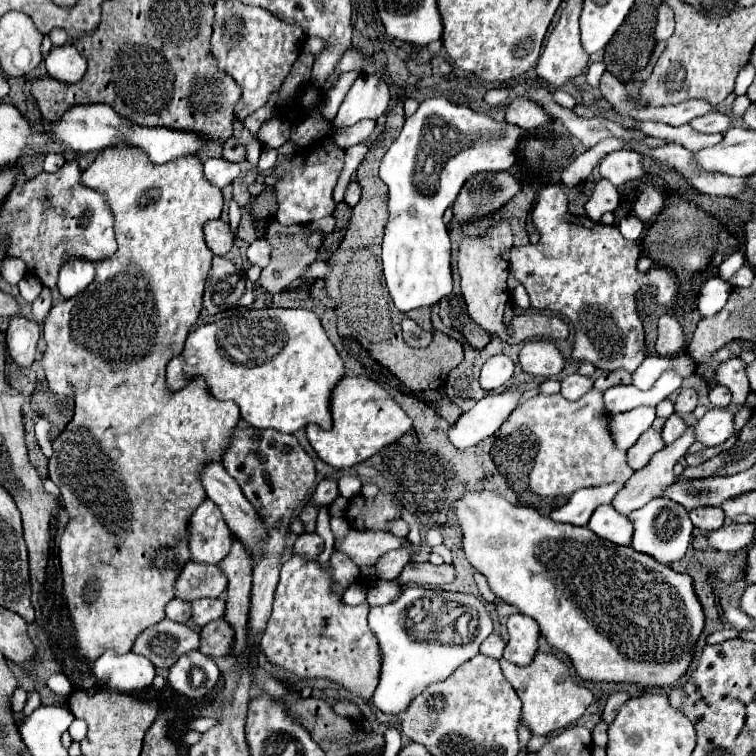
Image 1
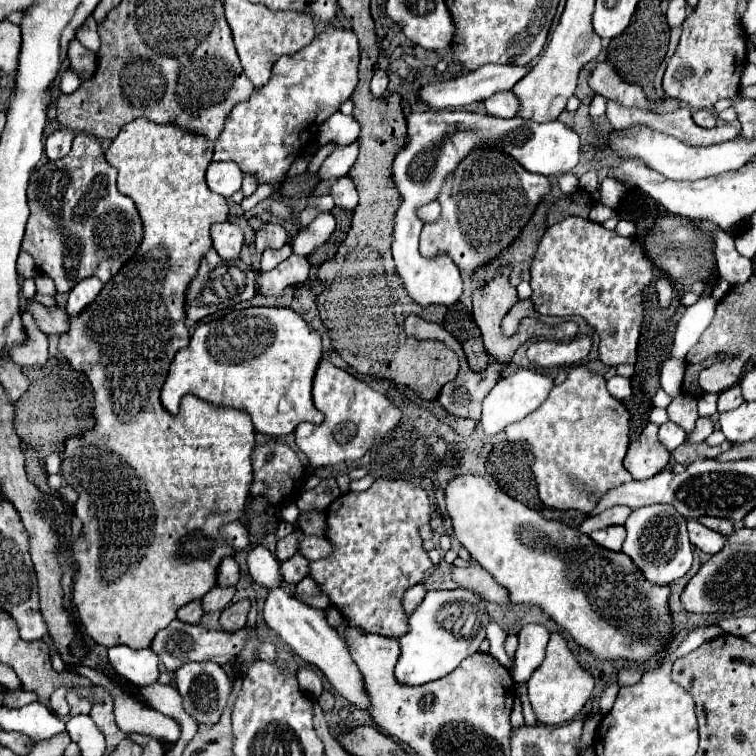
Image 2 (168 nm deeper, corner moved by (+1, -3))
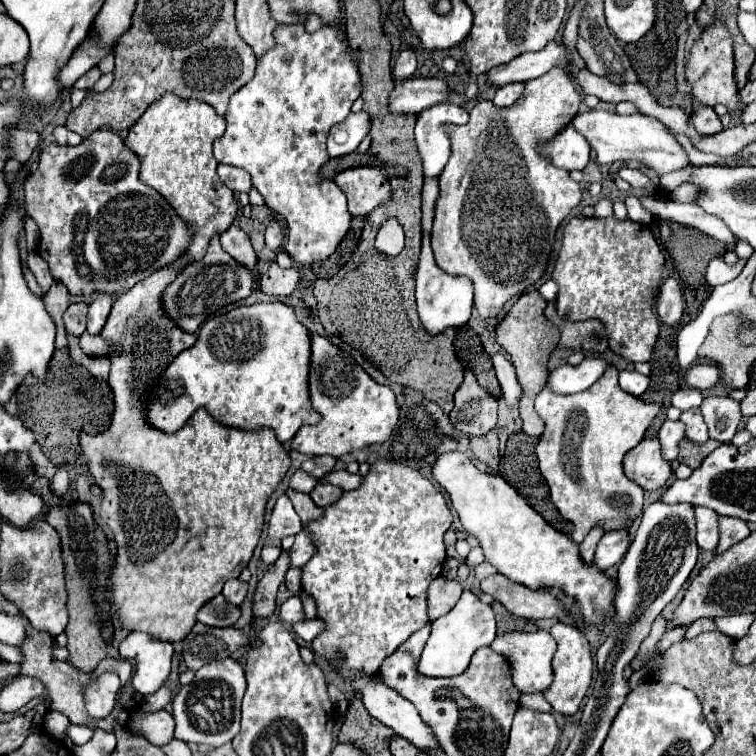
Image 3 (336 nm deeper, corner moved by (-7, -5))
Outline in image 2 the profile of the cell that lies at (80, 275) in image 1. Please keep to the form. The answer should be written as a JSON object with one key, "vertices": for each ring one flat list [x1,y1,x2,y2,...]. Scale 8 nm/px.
{"vertices":[[87,277,81,283,77,283,71,293,69,293,69,301,67,301,67,313,69,315,77,315,83,309,89,307,89,303,93,303,97,299,97,293,101,291,103,283,97,277]]}

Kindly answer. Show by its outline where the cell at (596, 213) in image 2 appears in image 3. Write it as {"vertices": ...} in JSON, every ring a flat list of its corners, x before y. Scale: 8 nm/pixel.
{"vertices":[[627,197,625,199,625,207,627,207,627,217,631,219,631,221,635,221,635,223,641,223,641,225,647,225,647,223,651,223,651,213,647,213,641,205,639,205,639,199,637,197]]}

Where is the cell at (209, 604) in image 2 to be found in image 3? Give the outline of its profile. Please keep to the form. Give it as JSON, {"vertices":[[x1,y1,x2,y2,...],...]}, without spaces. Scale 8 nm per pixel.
{"vertices":[[229,579,223,587,223,597,233,605,241,605,245,595,247,595,247,583,243,583,239,579]]}

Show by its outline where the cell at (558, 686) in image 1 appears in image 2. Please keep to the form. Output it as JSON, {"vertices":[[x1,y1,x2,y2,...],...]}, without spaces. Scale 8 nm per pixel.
{"vertices":[[553,633,547,645,545,661,537,667,537,671,533,671,527,685,529,685,529,699,537,715,537,721,543,725,561,725,571,721,573,715,583,709,583,705,587,703,593,691,593,677,587,669,583,669,577,663,573,651,567,645,567,639,559,633]]}

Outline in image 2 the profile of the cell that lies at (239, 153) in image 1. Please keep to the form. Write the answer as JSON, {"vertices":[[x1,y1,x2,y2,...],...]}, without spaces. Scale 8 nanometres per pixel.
{"vertices":[[329,23,305,49,293,55,279,57,273,63,271,79,267,81,267,85,263,85,261,89,255,89,255,93,249,99,237,103,235,109,229,111,229,117,225,119,225,129,221,131,221,137,215,141,213,161,235,161,241,167,243,175,251,175,259,183,271,183,275,189,271,193,271,199,273,197,279,199,277,203,269,205,269,213,273,217,283,221,293,221,293,207,287,205,287,201,283,201,279,193,281,181,285,179,293,161,303,153,303,149,313,143,321,123,327,117,331,117,335,111,339,111,341,103,345,103,349,95,353,93,359,80,359,56,359,41,354,32,347,31,335,23]]}

